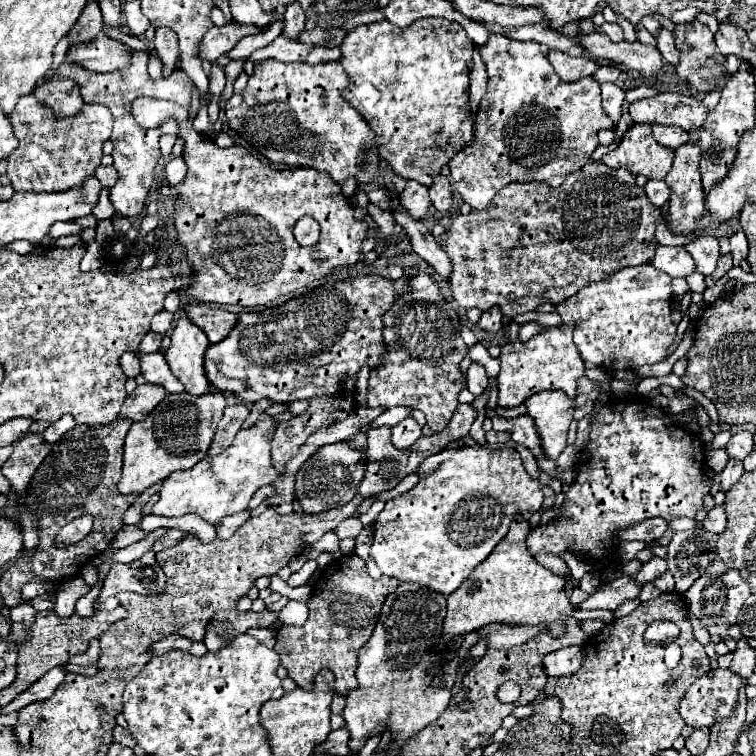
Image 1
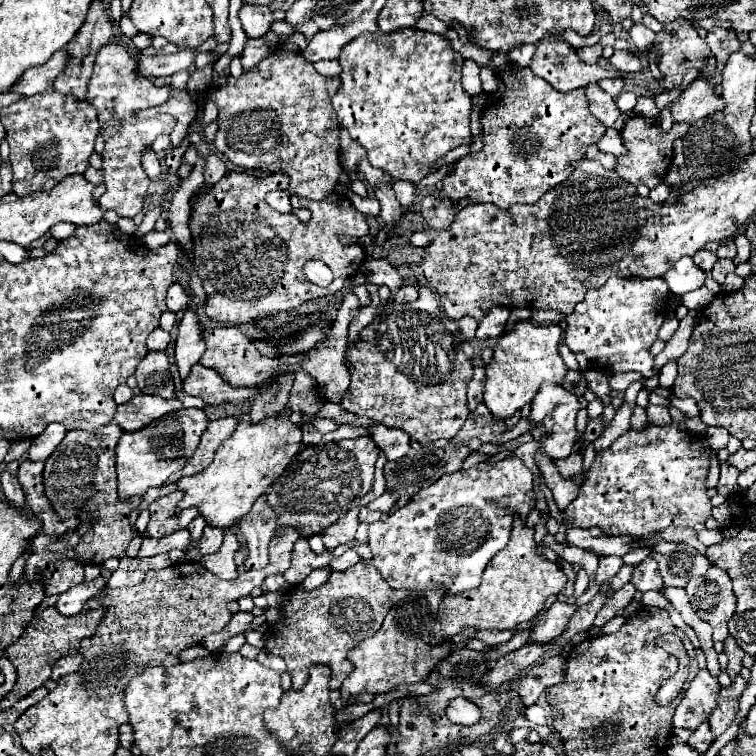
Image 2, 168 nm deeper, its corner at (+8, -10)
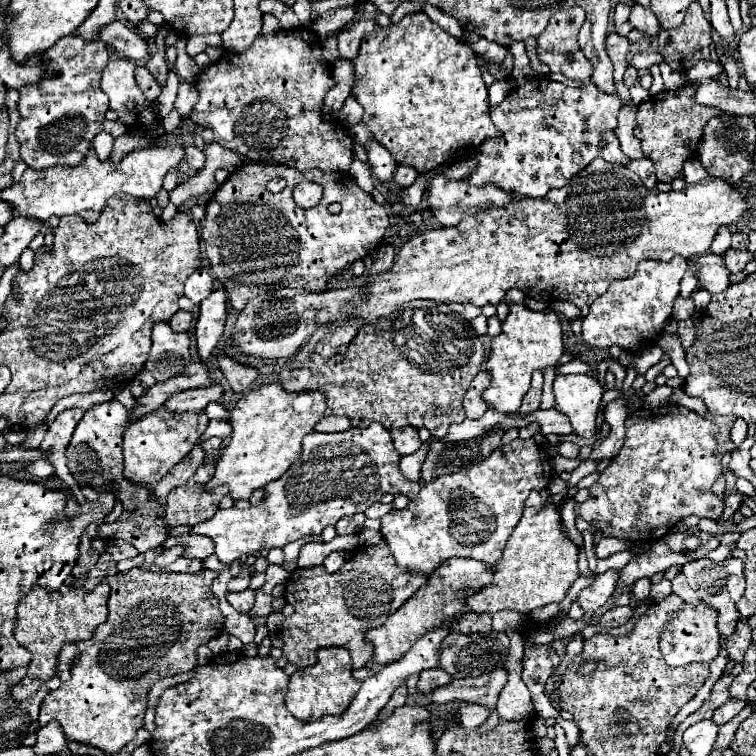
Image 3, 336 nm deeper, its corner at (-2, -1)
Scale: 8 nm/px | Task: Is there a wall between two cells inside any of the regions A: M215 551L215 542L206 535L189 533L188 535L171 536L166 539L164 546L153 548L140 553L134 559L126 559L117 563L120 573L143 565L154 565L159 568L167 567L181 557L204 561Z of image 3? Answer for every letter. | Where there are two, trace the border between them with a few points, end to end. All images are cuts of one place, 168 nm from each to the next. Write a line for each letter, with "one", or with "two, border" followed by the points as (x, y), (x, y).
A: two, border (164, 546), (170, 547), (179, 544), (183, 548), (183, 556)

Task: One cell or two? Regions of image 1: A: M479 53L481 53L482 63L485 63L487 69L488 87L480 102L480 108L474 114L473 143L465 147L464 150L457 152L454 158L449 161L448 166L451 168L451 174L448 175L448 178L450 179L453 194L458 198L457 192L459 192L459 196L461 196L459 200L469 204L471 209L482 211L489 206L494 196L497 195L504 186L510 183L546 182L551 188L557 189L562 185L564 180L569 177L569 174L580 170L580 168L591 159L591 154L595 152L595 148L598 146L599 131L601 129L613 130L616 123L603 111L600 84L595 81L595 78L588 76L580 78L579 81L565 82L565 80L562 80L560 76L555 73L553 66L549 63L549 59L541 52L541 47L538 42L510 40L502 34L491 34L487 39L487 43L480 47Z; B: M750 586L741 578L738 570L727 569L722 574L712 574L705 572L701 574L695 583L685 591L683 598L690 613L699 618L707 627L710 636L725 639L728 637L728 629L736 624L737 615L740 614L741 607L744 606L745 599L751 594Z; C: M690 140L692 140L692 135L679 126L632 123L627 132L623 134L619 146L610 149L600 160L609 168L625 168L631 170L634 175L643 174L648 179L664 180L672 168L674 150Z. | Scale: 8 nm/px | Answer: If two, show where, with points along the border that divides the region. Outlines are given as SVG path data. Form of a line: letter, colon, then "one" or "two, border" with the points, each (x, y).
A: one
B: one
C: two, border (652, 125), (650, 128), (652, 137), (662, 145), (666, 145), (673, 150)

